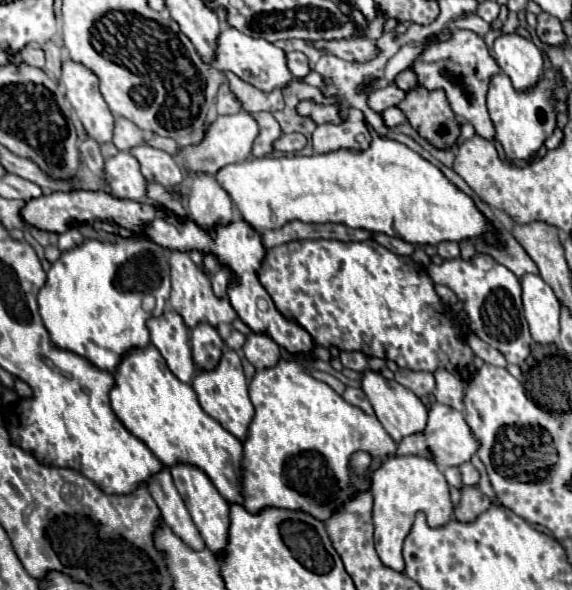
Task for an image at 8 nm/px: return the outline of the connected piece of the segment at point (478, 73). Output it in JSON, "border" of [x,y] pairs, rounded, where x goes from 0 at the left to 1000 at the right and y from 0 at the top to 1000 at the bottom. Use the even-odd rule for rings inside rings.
{"border":[[[797,49],[790,53],[790,63],[783,69],[752,73],[745,86],[731,97],[731,103],[724,103],[720,117],[727,120],[734,144],[748,151],[776,151],[790,178],[790,188],[801,198],[818,202],[839,232],[853,239],[867,236],[867,222],[850,181],[850,158],[853,158],[857,134],[874,124],[874,114],[867,110],[843,63],[836,63],[825,53]]]}

